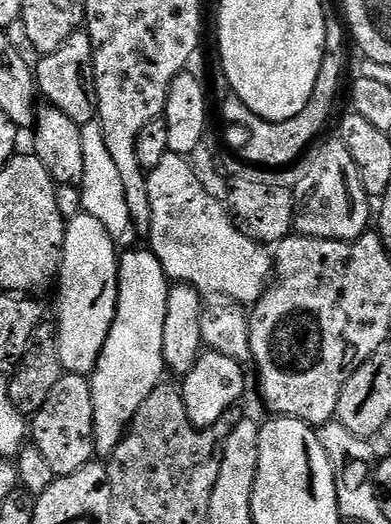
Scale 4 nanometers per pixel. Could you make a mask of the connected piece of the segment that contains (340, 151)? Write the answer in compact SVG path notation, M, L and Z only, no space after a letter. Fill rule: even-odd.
M331 136L328 142L322 142L310 151L311 163L308 164L307 171L300 176L299 183L293 186L293 230L296 235L305 238L351 242L368 233L370 226L367 225L370 222L372 225L373 222L373 202L367 197L361 184L361 176L357 172L357 164L353 164L353 156L349 156L349 148L345 148L345 144L335 136Z

